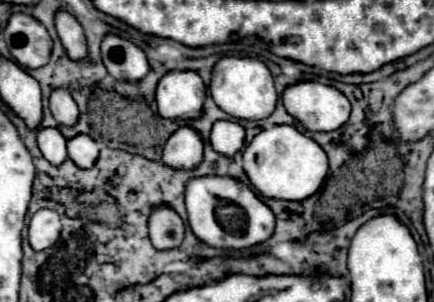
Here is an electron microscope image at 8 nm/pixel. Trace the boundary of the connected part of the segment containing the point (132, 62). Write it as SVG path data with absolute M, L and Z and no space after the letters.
M106 34L102 40L102 62L116 80L136 82L148 72L148 60L142 48L116 34Z

